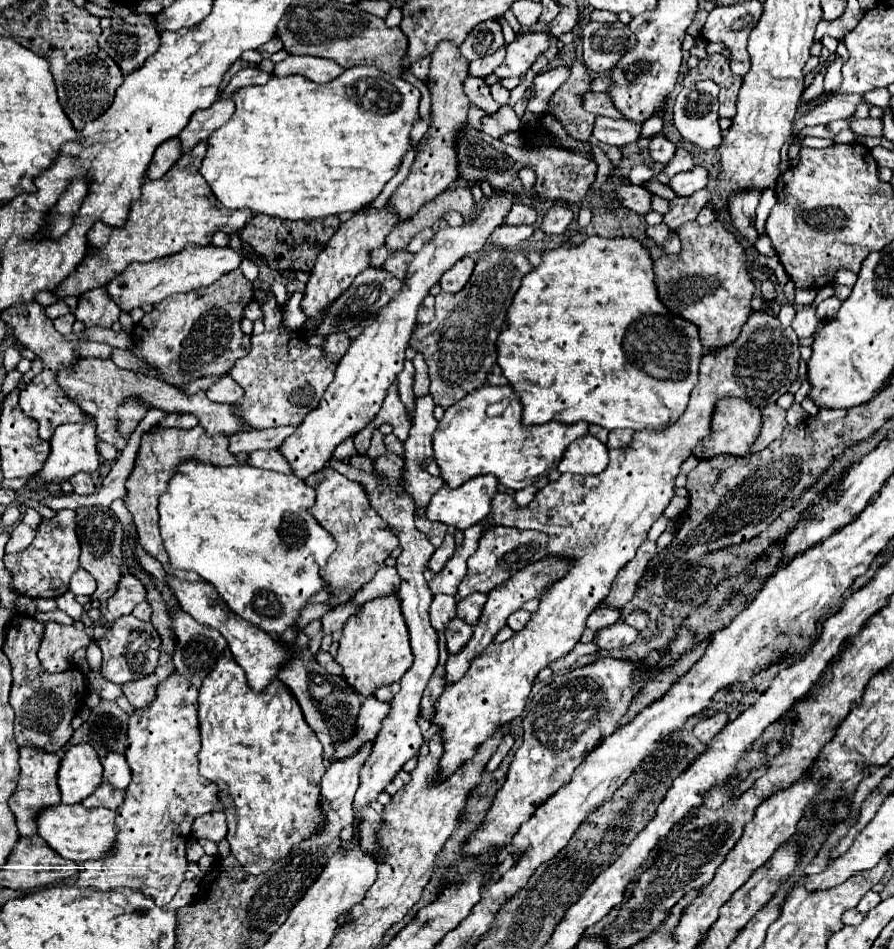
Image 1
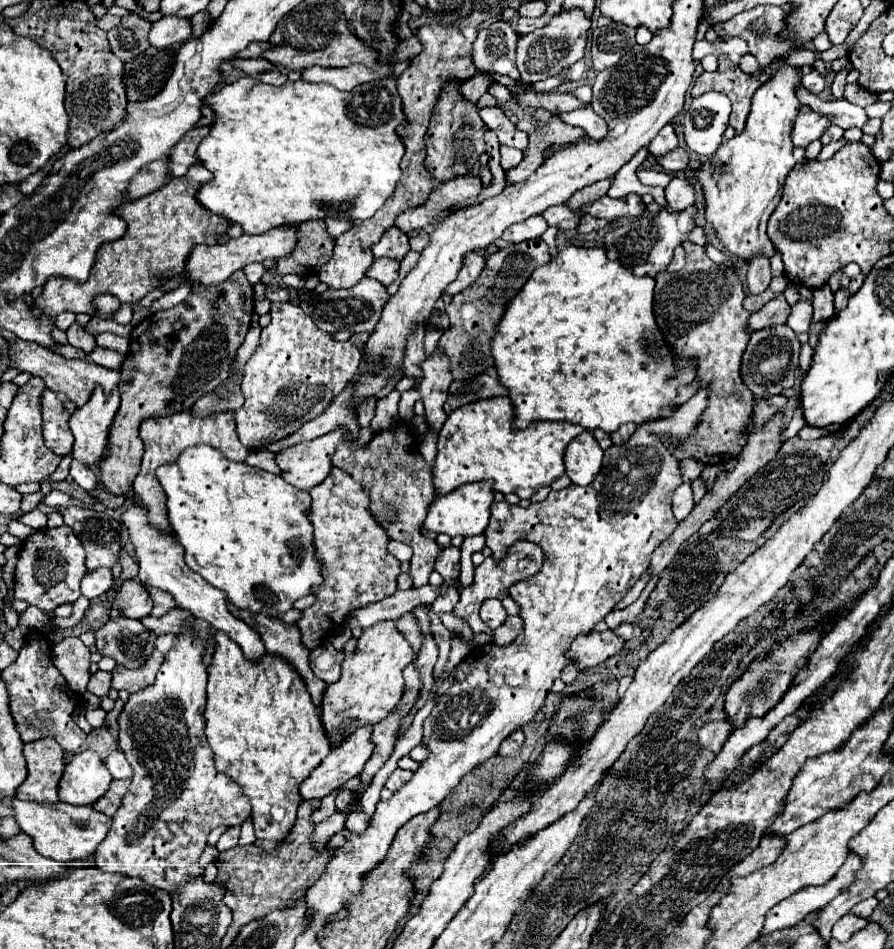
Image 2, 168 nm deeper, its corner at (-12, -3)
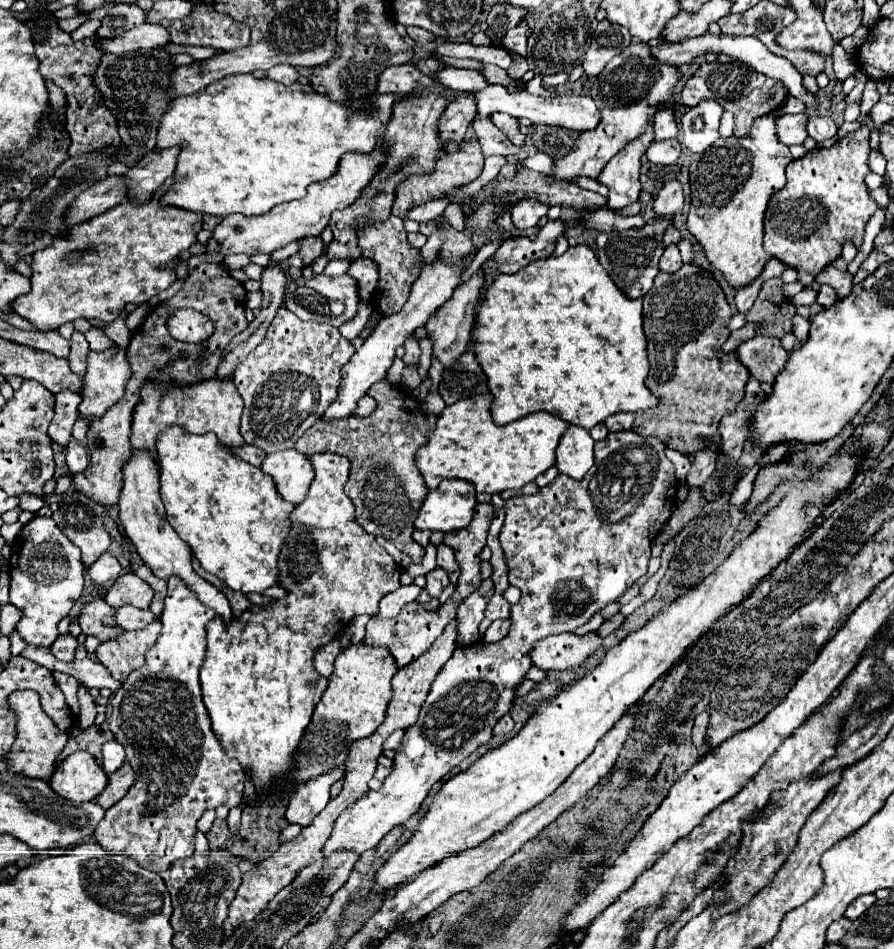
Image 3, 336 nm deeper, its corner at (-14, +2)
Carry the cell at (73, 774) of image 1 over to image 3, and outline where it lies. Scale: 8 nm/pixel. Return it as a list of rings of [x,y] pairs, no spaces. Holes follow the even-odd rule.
[[[75,751],[57,765],[49,785],[59,797],[83,803],[93,801],[105,789],[107,775],[95,763],[93,755],[87,751]]]

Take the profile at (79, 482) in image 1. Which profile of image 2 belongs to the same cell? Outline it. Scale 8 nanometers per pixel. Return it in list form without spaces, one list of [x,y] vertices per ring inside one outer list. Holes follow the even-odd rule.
[[[73,460],[69,474],[71,474],[71,478],[73,478],[83,490],[87,490],[87,492],[95,490],[95,486],[97,486],[97,476],[95,476],[95,472],[93,472],[91,468],[87,468],[87,466],[83,466],[81,462]]]

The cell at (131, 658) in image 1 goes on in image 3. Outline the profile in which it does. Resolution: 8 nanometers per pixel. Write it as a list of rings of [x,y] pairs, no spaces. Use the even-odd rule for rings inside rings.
[[[93,599],[91,603],[85,603],[79,611],[79,625],[85,635],[95,635],[99,641],[113,639],[121,633],[121,629],[115,627],[115,609],[109,607],[103,599]]]

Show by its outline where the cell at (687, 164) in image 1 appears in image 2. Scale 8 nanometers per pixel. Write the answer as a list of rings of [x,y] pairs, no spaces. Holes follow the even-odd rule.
[[[675,148],[665,156],[659,156],[657,162],[669,172],[685,172],[689,166],[689,154],[683,148]]]

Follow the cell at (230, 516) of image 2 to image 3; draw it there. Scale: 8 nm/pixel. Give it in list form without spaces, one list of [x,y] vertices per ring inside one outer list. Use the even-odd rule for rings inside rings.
[[[169,427],[157,437],[157,465],[161,485],[159,493],[165,505],[167,521],[191,547],[205,571],[217,575],[233,591],[241,591],[245,595],[263,593],[279,583],[277,555],[289,533],[289,513],[295,509],[295,505],[283,501],[275,493],[275,483],[271,477],[267,477],[259,467],[235,457],[231,449],[221,445],[213,433],[191,435],[179,427]]]

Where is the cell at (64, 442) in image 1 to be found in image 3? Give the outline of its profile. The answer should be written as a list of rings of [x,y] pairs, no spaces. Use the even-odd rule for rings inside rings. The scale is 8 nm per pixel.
[[[117,347],[91,351],[87,361],[89,367],[81,393],[83,403],[79,405],[79,413],[83,419],[93,421],[123,397],[125,385],[131,377],[131,367],[127,361],[127,349]]]

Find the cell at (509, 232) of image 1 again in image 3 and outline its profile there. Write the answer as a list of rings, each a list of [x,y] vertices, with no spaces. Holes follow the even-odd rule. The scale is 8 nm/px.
[[[521,199],[515,209],[511,209],[511,217],[517,229],[529,229],[535,227],[541,217],[545,217],[549,211],[549,205],[539,203],[537,199]]]

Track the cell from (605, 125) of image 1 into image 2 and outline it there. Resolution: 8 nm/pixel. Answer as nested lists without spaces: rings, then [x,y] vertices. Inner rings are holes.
[[[591,106],[581,108],[581,110],[573,110],[573,112],[563,112],[559,116],[563,122],[567,122],[571,126],[581,126],[587,132],[587,136],[593,140],[601,140],[609,132],[607,122],[601,116],[597,116]]]

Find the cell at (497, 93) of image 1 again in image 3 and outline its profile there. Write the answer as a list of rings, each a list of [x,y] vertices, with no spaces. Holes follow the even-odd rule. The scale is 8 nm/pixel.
[[[445,67],[445,69],[439,69],[437,79],[439,79],[439,83],[443,83],[445,87],[449,87],[455,93],[459,93],[459,91],[473,91],[473,89],[481,89],[481,87],[489,85],[483,79],[483,75],[479,75],[479,71],[473,71],[473,69]]]

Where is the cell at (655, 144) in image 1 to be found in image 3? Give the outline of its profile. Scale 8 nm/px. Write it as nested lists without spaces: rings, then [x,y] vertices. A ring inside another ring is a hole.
[[[663,107],[655,115],[655,139],[671,139],[671,137],[677,137],[673,107]]]

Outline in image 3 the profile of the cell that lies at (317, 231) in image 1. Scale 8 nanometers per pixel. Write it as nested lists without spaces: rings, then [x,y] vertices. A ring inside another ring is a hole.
[[[305,237],[301,241],[301,249],[287,259],[291,267],[307,267],[311,265],[319,255],[323,255],[323,241],[319,237]]]

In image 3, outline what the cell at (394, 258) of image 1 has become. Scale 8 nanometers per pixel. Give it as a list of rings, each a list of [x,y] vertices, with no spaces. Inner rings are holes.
[[[357,259],[347,269],[347,275],[355,277],[355,281],[359,285],[359,299],[371,301],[373,291],[377,287],[377,267],[375,267],[375,263],[369,261],[369,259]]]

